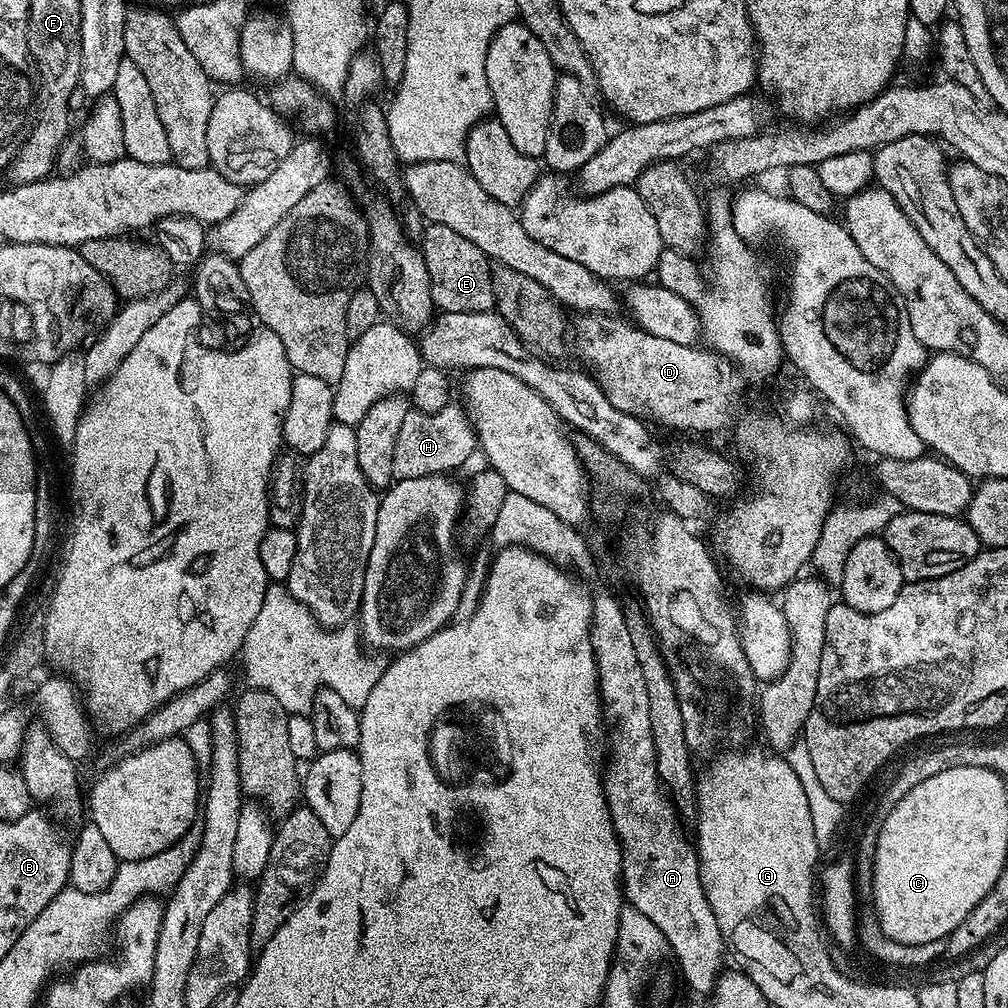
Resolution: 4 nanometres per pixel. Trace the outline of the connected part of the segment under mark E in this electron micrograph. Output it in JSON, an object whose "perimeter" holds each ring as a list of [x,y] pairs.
{"perimeter":[[[431,222],[425,223],[423,226],[425,227],[424,233],[421,234],[420,240],[418,239],[418,247],[424,253],[424,261],[430,274],[432,300],[435,307],[441,313],[493,311],[496,299],[494,298],[494,282],[492,281],[492,264],[488,255],[482,250],[478,250],[478,246],[474,246],[474,242],[462,238],[462,234],[458,234],[458,230],[450,230],[450,226]]]}

